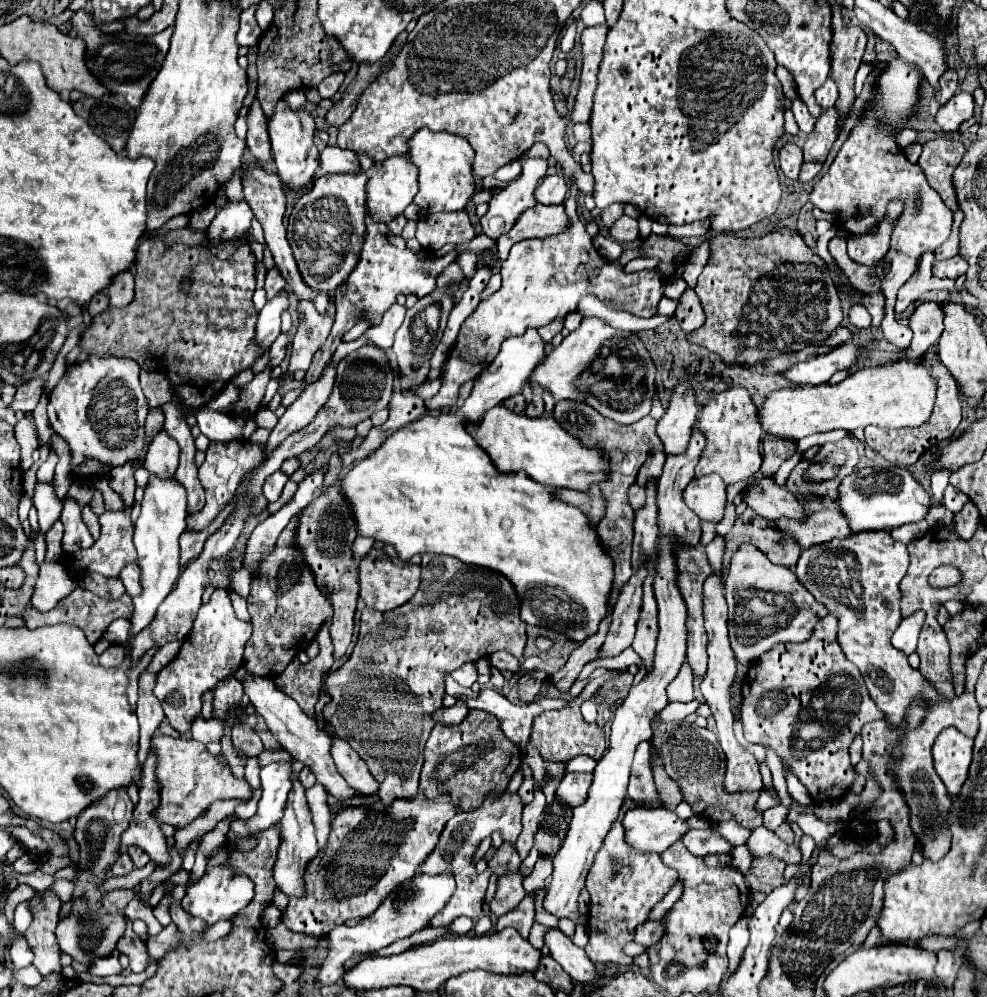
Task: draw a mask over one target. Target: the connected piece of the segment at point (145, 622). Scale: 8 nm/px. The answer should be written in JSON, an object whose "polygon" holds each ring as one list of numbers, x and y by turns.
{"polygon":[[151,476,149,486,145,488,145,500,141,504,141,514,135,524,135,548,137,548,137,564,141,568,141,586,143,592,133,598,133,616,131,616,131,632,129,636,137,636,143,628,151,624,157,614,159,604,169,596,173,590,175,580,179,578,181,564,179,564,179,536,185,532,187,524,187,498,185,490,179,482,161,480]]}

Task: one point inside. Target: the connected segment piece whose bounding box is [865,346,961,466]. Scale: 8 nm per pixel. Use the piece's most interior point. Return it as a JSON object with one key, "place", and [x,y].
{"place":[903,447]}

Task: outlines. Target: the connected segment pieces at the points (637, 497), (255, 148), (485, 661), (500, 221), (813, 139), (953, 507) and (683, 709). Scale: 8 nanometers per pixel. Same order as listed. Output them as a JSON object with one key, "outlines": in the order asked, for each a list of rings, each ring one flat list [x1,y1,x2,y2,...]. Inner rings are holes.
{"outlines":[[[633,484,633,486,629,488,629,502,631,502,631,506,633,506,635,510,643,508,643,504,645,504,645,490,643,490,641,486]],[[259,100,253,102,251,112,247,114,247,124,249,124,247,148,251,150,251,154,263,164,273,162,271,160,271,142,269,142,269,136,267,136,267,116,263,114]],[[481,658,481,660,477,660,475,664,477,664,477,670,479,670,477,682,479,682,481,686,489,684,489,680,491,680,491,662,489,662,489,658]],[[523,156,521,162,523,162,521,176,509,182,499,194,491,198,487,214,480,220,484,234,491,239,497,240,500,235,507,233,513,222,527,208,533,208,537,204,535,188,547,174,547,158]],[[831,106,817,118,815,130,807,136,803,148,805,162,823,162,837,136,839,136,839,114,835,112,835,106]],[[949,484,947,490,945,490,945,496,943,496,943,502,945,502,947,510,951,510,953,514,957,514,969,502,969,496,963,494,963,492,959,492,955,486]],[[694,699,689,704,667,704,667,708,663,708,657,716,659,716,659,720,679,724,684,721,686,716,695,713,699,704,705,704,705,700]]]}

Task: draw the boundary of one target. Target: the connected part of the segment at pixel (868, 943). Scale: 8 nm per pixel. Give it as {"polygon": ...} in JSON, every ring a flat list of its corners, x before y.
{"polygon":[[875,925,871,929,868,937,866,938,866,940,863,943,863,945,861,946,861,948,869,949,869,948,872,948,874,946,883,945,886,943,887,943,887,941,885,940,885,938,883,938,883,936,881,936,881,933,879,932,878,926]]}

